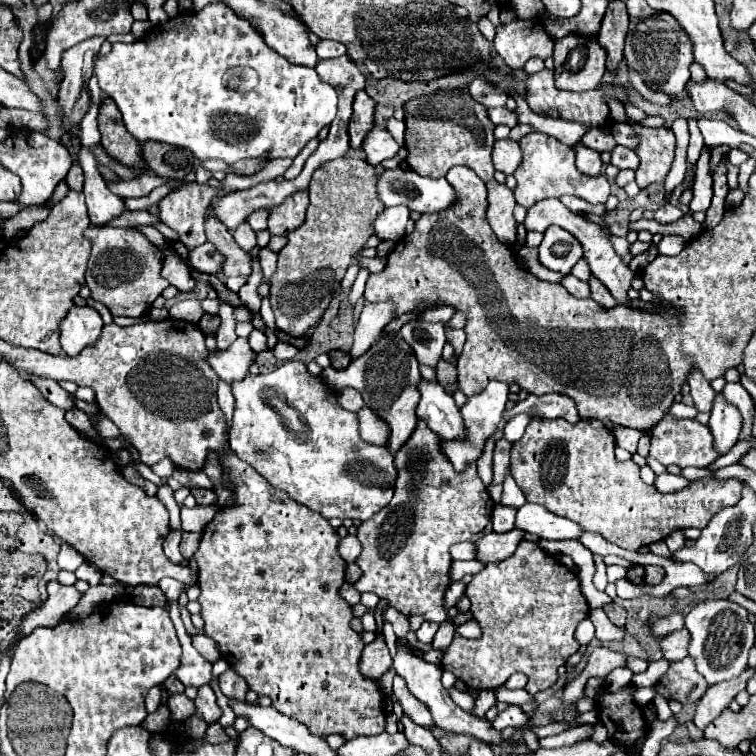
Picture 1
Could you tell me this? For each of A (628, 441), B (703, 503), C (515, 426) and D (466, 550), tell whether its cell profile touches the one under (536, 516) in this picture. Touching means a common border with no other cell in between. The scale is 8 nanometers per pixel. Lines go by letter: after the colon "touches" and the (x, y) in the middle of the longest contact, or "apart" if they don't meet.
A: apart
B: touches (557, 514)
C: apart
D: apart

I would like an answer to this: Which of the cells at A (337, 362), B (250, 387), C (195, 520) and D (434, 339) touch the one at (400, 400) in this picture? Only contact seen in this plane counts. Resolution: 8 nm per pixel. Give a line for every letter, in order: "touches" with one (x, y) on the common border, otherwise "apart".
A: touches (340, 369)
B: touches (327, 385)
C: apart
D: touches (410, 348)

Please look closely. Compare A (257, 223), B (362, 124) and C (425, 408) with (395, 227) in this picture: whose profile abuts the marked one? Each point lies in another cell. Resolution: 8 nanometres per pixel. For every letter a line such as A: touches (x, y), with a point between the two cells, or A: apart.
A: apart
B: apart
C: apart

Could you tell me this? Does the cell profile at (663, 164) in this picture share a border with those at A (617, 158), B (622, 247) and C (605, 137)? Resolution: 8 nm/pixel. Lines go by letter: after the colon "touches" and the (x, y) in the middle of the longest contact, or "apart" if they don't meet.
A: touches (638, 158)
B: apart
C: apart

